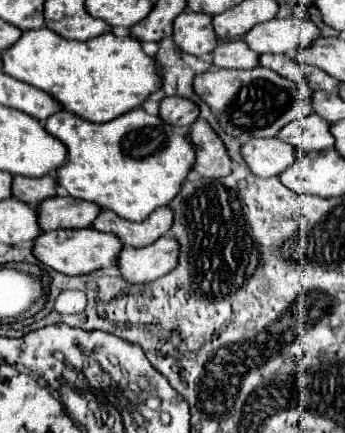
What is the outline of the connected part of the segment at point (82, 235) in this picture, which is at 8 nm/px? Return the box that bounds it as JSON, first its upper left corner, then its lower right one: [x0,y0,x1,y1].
[32,228,122,276]

